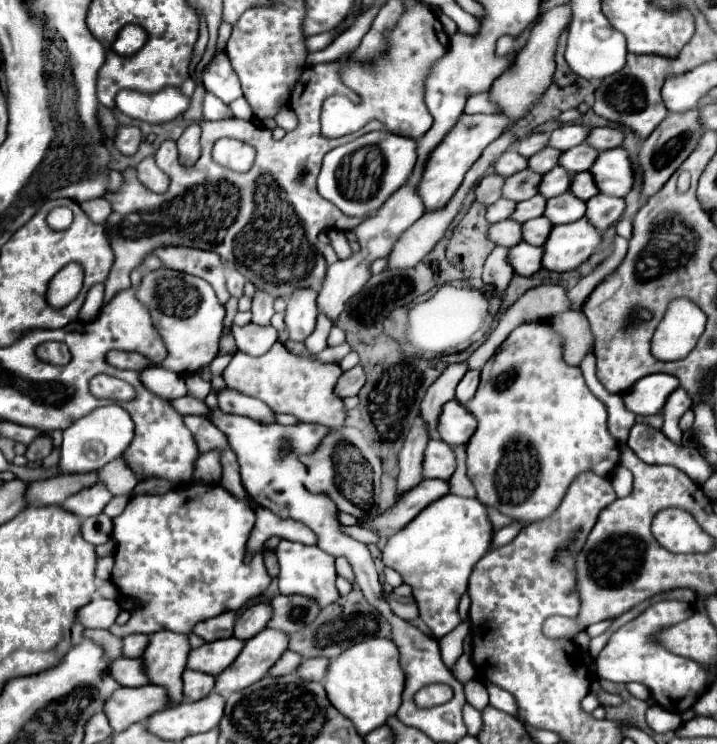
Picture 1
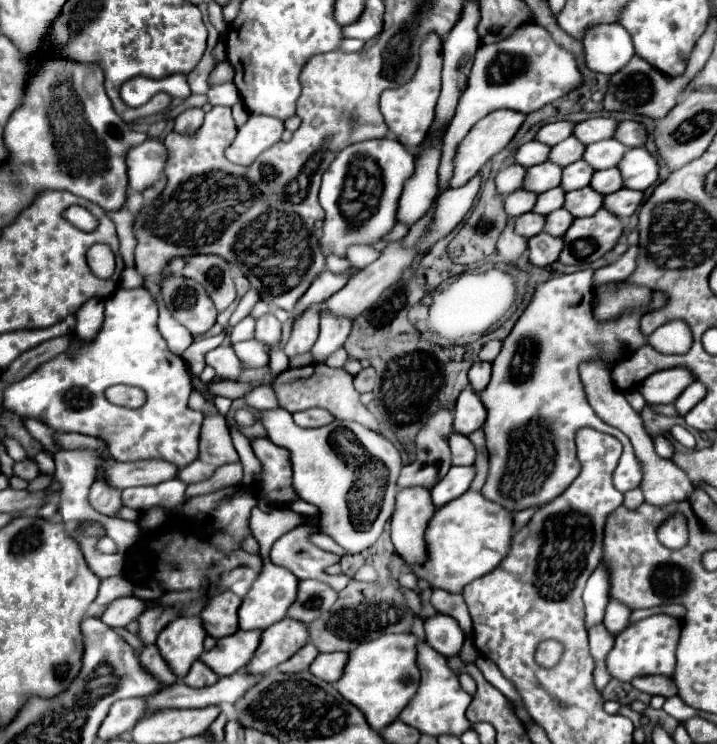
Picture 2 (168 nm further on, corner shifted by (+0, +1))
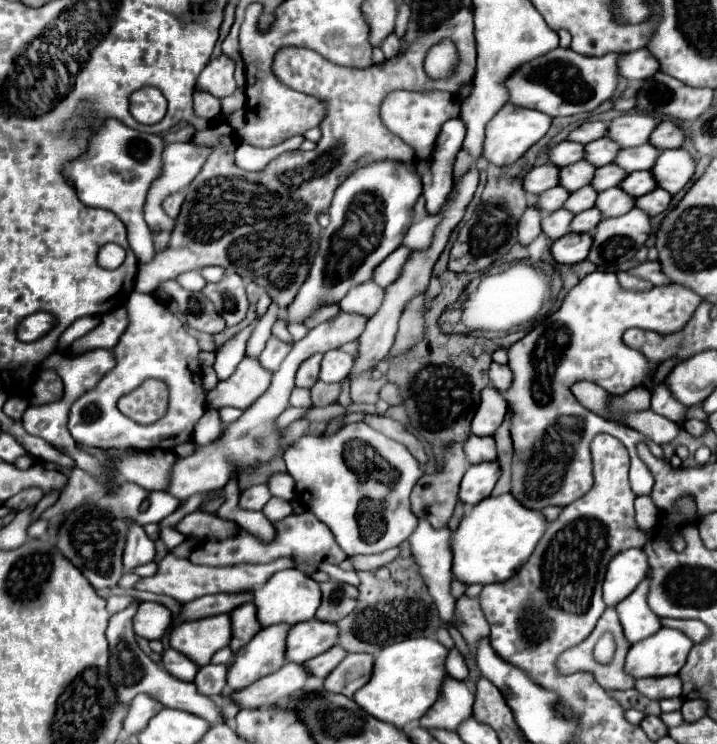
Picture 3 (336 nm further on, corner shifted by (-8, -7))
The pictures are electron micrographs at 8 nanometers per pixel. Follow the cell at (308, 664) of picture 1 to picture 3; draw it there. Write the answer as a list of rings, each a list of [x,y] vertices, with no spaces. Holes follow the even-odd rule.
[[[348,654],[340,666],[336,666],[324,680],[324,688],[330,692],[340,692],[348,698],[354,696],[358,688],[366,684],[372,674],[374,656],[364,654]]]

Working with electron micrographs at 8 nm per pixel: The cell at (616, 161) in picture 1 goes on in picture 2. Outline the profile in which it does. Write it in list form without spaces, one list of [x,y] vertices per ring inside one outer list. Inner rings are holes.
[[[632,148],[618,164],[624,178],[624,188],[646,190],[658,180],[658,160],[646,148]]]

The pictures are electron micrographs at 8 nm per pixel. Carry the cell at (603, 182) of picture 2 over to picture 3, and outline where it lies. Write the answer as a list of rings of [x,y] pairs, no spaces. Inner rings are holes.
[[[632,172],[632,174],[624,176],[624,180],[620,182],[620,188],[626,194],[638,198],[638,196],[644,196],[650,190],[654,190],[656,188],[656,182],[654,182],[654,178],[652,178],[650,172]]]

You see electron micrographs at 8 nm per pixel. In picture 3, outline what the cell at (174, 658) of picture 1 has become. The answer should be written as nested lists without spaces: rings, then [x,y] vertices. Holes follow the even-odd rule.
[[[228,614],[208,620],[194,620],[170,630],[170,648],[188,656],[196,666],[206,666],[216,650],[228,646],[230,640]]]

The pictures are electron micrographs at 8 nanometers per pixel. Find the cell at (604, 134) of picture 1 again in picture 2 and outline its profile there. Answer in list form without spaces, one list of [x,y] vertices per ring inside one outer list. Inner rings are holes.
[[[622,122],[616,130],[616,140],[620,140],[624,146],[628,148],[636,148],[636,146],[644,146],[646,142],[646,128],[640,122]]]

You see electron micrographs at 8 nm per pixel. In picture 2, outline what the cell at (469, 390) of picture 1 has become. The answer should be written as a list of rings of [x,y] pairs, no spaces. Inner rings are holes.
[[[476,360],[468,372],[468,378],[470,378],[470,386],[476,390],[476,392],[482,392],[486,386],[488,386],[488,380],[490,380],[490,372],[492,372],[492,364],[490,362],[482,362],[482,360]]]

